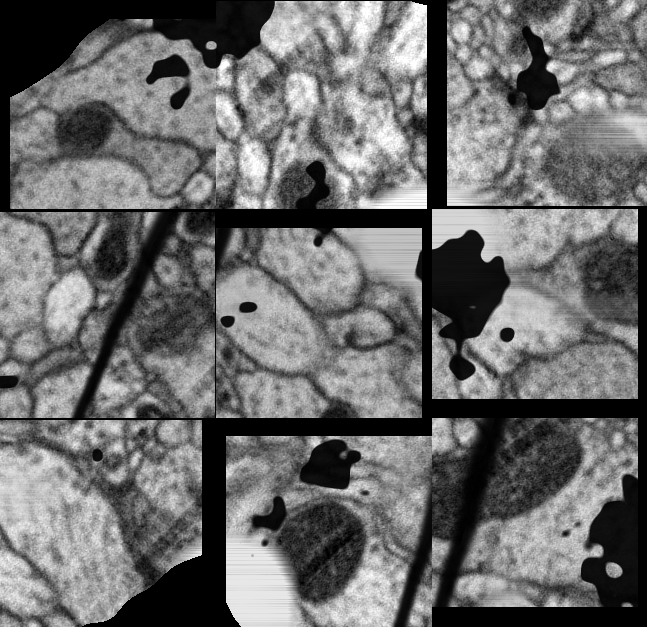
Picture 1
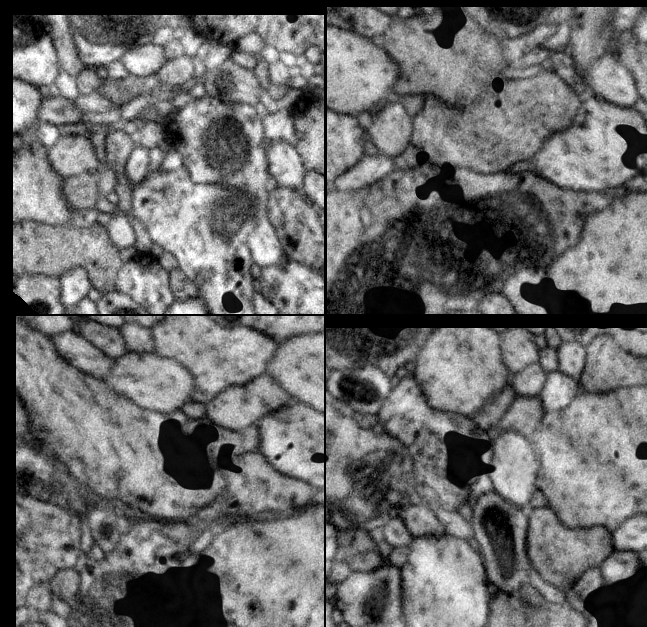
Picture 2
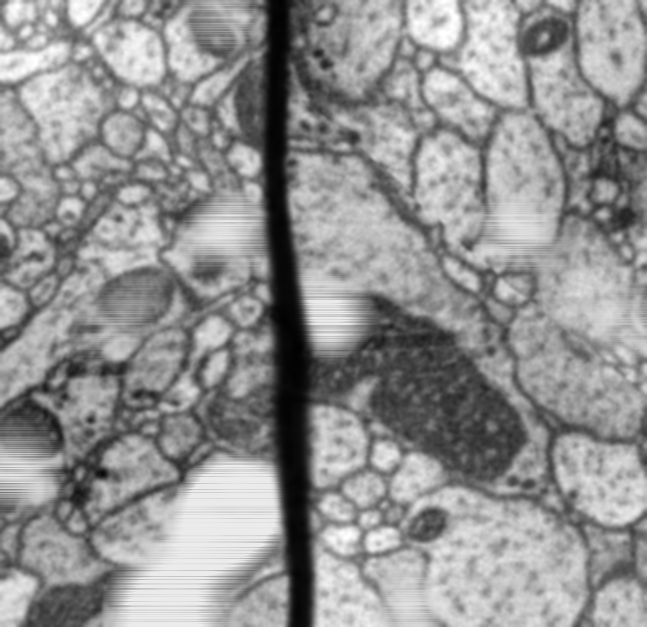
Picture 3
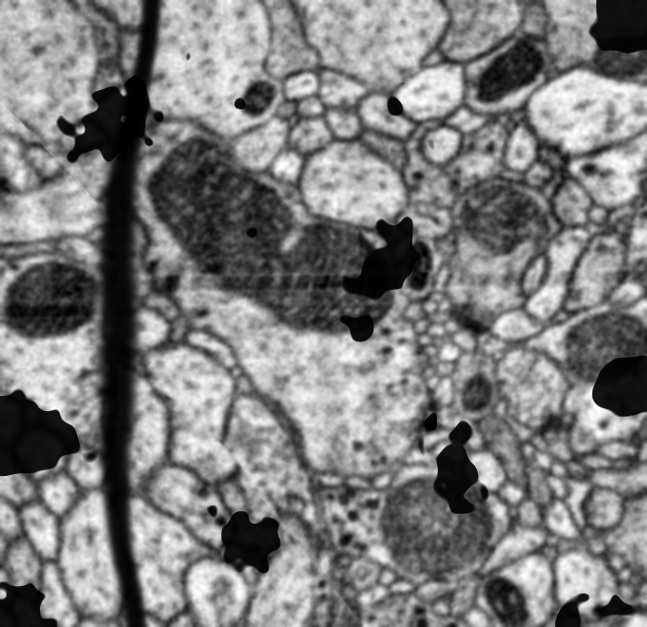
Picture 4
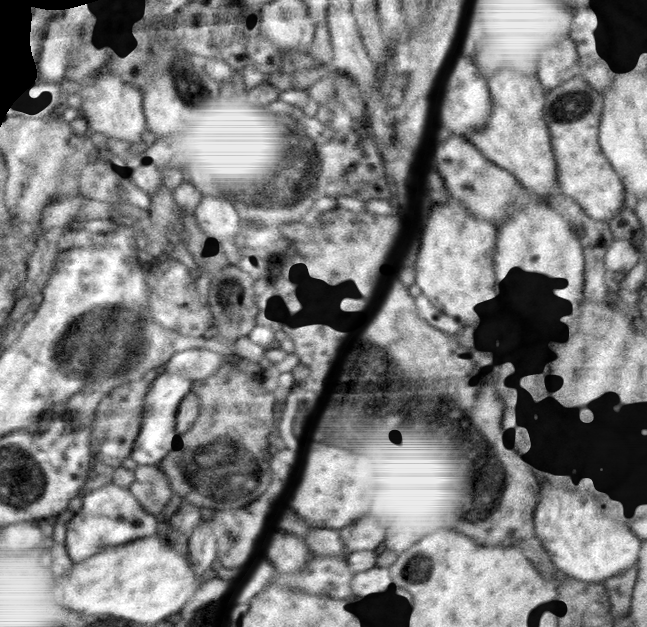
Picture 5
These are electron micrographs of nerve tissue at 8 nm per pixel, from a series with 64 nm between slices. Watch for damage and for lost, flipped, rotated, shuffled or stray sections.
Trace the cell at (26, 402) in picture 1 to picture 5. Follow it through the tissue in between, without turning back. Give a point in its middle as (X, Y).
(365, 536)

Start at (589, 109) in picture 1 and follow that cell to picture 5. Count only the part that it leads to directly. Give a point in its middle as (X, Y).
(217, 219)

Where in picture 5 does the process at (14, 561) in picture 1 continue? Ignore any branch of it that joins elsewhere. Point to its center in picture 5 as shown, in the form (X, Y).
(458, 100)

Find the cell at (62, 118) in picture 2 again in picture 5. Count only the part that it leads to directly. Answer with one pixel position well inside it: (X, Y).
(148, 178)

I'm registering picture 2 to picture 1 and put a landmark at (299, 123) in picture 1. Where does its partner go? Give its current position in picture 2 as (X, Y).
(255, 212)

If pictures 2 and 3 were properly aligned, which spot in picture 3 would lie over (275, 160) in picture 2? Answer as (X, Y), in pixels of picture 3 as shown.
(216, 316)

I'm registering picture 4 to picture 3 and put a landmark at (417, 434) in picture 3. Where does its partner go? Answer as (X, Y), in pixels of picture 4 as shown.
(252, 189)

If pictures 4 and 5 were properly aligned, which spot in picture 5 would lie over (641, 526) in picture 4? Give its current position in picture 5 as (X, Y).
(56, 162)

